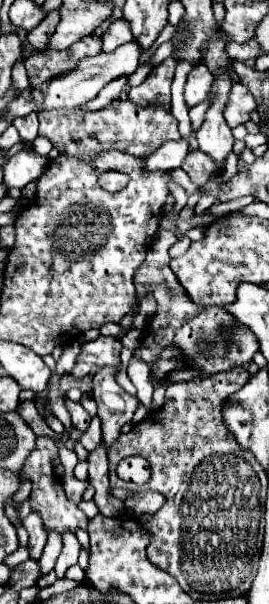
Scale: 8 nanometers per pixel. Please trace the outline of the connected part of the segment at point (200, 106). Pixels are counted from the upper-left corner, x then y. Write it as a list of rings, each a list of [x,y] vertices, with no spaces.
[[[211,93],[205,101],[197,103],[193,109],[189,109],[189,117],[191,117],[191,123],[193,123],[193,127],[195,127],[195,129],[199,129],[199,127],[201,127],[203,119],[205,119],[205,111],[209,109],[211,101],[213,101],[213,93]]]

